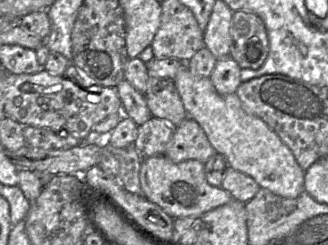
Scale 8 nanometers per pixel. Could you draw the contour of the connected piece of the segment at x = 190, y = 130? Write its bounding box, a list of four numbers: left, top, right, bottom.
[164,117,216,164]

